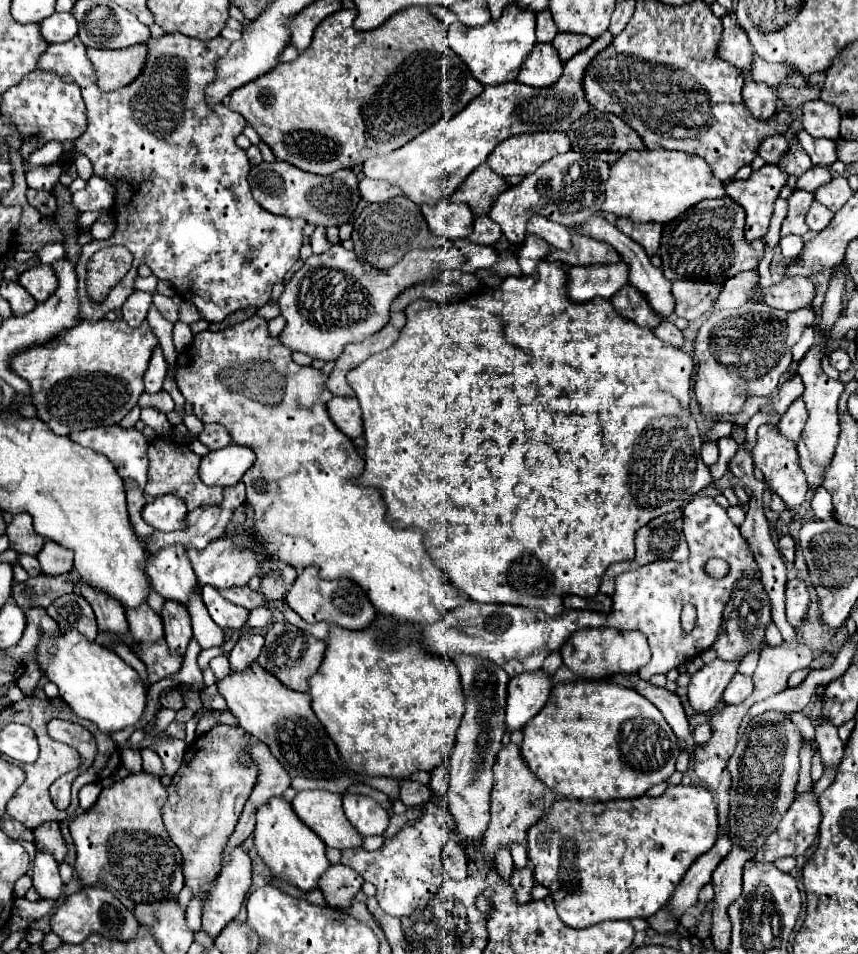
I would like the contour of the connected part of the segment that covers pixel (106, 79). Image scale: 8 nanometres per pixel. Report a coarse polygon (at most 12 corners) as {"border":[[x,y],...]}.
{"border":[[146,44],[92,50],[102,90],[132,84],[146,62]]}

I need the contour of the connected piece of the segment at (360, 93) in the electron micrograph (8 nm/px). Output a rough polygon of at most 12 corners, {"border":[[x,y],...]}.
{"border":[[356,10],[228,106],[328,176],[402,148],[484,90],[446,26]]}

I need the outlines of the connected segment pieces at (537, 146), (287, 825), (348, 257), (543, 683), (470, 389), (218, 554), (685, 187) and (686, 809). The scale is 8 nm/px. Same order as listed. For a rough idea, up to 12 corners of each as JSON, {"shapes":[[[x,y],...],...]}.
{"shapes":[[[562,132],[518,134],[488,164],[500,176],[526,176],[568,150]],[[282,796],[256,810],[254,844],[274,878],[318,888],[324,842]],[[458,240],[378,270],[342,244],[310,256],[278,300],[280,342],[336,360],[388,324],[404,288],[492,268]],[[526,672],[508,684],[506,732],[514,734],[546,704],[552,680]],[[568,266],[414,300],[364,486],[550,616],[712,484],[694,360]],[[244,504],[242,530],[234,536],[212,540],[204,550],[188,548],[200,586],[218,590],[246,586],[270,560]],[[632,150],[602,210],[674,220],[724,184],[694,154]],[[704,786],[558,800],[528,832],[570,928],[656,914],[718,840]]]}

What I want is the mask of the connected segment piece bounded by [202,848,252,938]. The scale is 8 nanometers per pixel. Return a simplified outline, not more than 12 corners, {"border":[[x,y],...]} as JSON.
{"border":[[234,848],[202,908],[216,938],[236,918],[252,884],[248,854]]}

